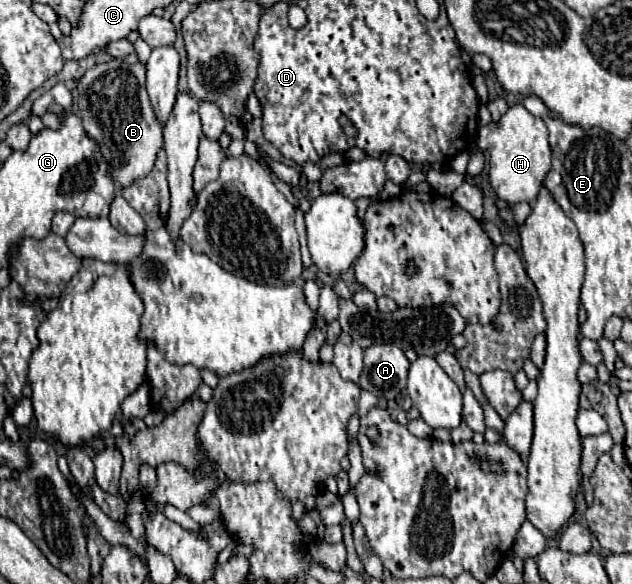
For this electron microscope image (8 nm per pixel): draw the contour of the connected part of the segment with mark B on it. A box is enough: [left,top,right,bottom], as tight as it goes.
[77,58,163,186]

